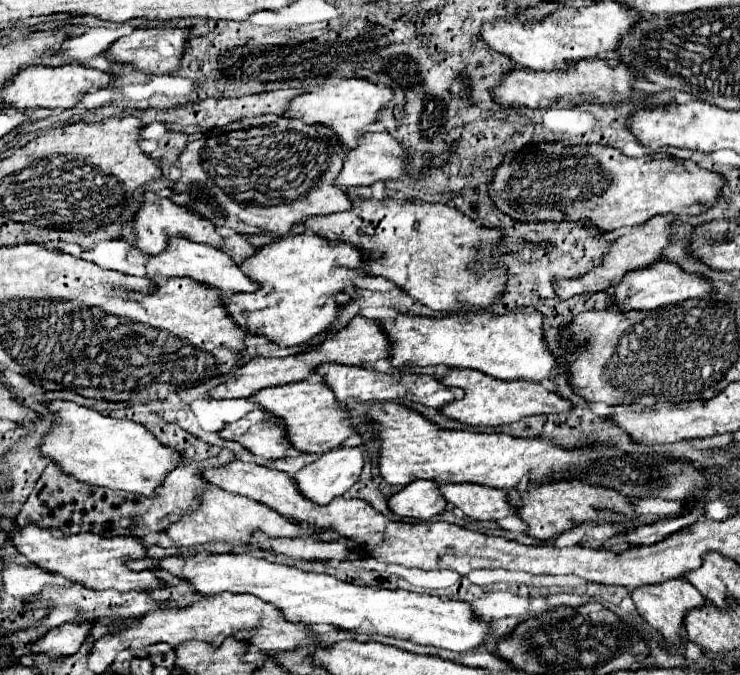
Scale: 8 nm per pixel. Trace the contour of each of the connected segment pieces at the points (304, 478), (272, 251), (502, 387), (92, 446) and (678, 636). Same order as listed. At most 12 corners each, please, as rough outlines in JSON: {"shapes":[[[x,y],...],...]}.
{"shapes":[[[339,446],[295,474],[317,504],[359,480],[367,446]],[[307,232],[241,264],[225,294],[251,334],[297,346],[339,320],[371,260]],[[451,370],[465,396],[443,414],[471,426],[503,426],[559,414],[569,400],[543,384]],[[65,400],[41,442],[81,482],[155,498],[181,452]],[[681,578],[631,592],[637,612],[673,646],[687,644],[685,614],[705,606]]]}

